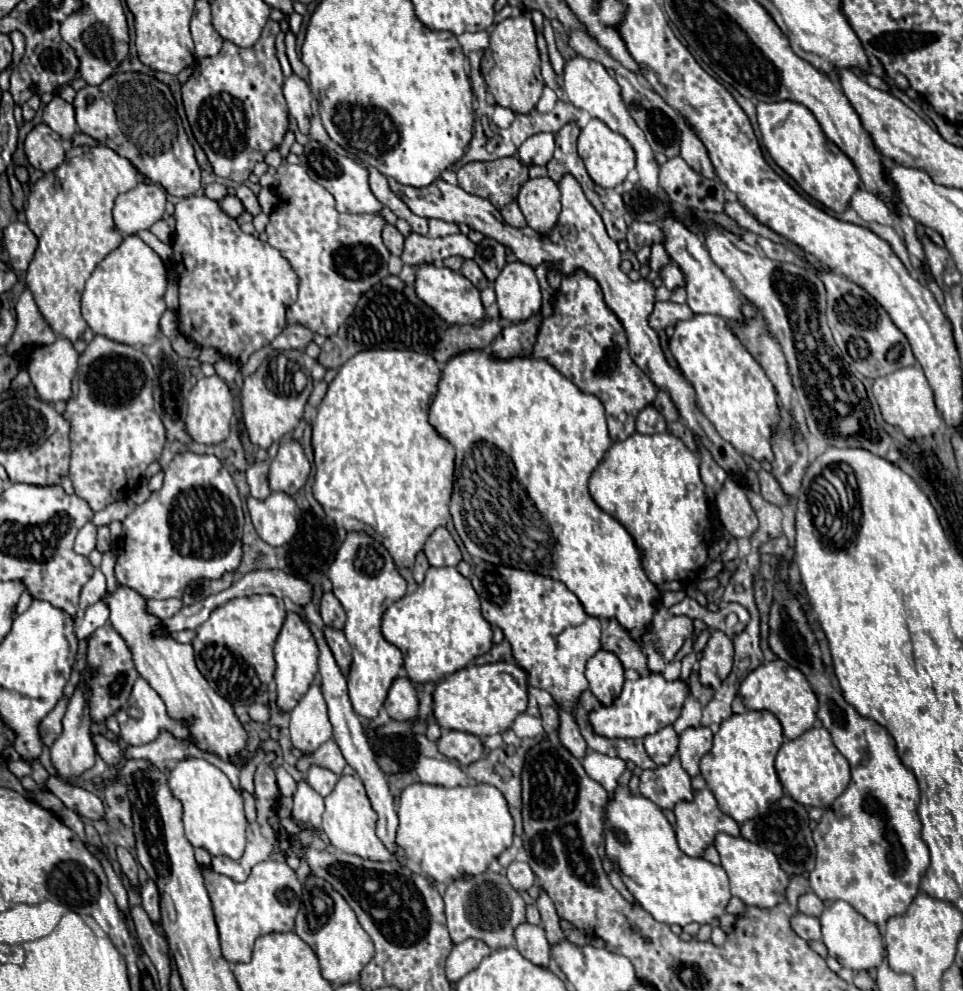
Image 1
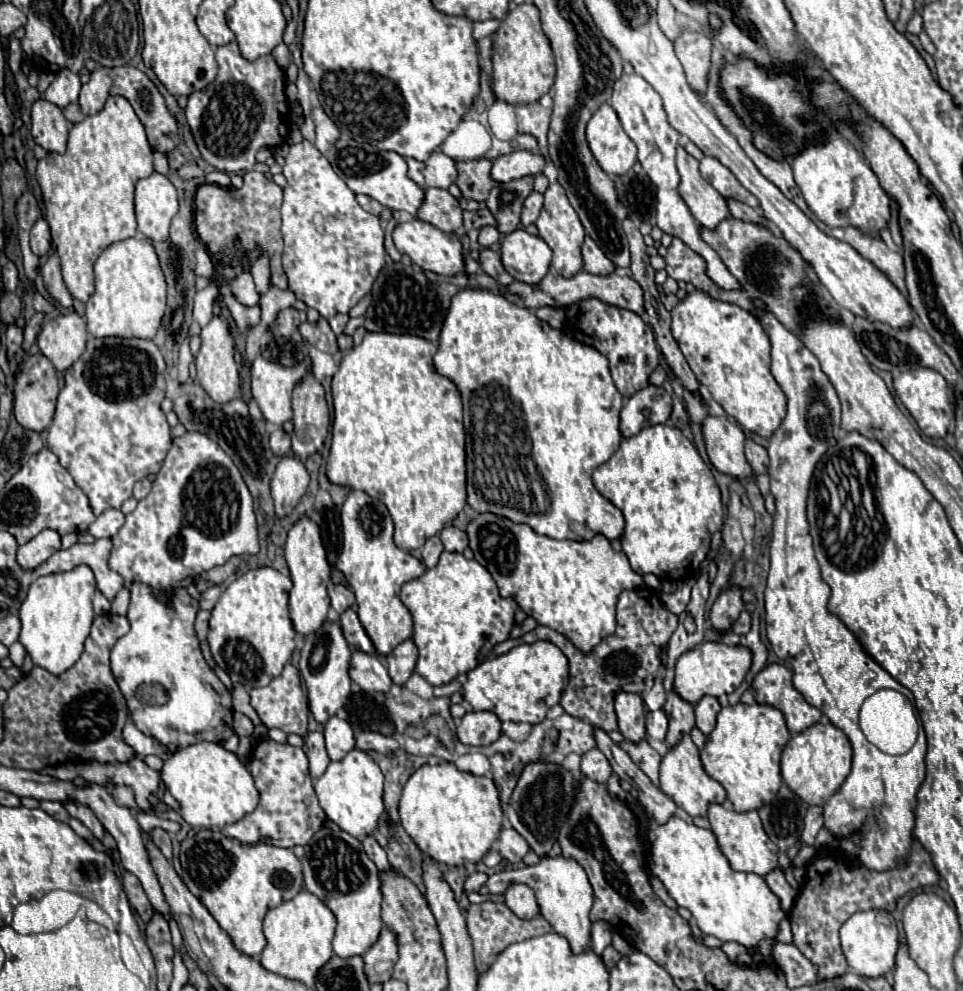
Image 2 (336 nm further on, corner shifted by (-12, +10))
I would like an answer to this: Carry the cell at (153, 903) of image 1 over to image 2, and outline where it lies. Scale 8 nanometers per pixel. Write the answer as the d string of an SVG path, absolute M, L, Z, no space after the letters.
M156 828L156 830L152 832L152 838L154 838L156 846L162 850L162 854L164 854L168 860L172 860L172 842L170 842L168 832L162 830L162 828Z

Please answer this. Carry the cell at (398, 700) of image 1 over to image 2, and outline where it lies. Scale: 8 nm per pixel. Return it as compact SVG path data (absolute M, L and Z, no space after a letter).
M412 640L402 642L388 654L388 674L394 684L404 686L408 678L412 676L418 660L418 648L414 646Z

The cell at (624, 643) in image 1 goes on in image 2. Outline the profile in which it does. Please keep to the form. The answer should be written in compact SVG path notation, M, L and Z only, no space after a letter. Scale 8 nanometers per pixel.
M636 588L636 590L624 590L620 594L616 620L618 620L616 632L604 638L604 642L600 642L596 650L592 650L592 654L586 654L586 656L572 642L568 642L568 638L564 638L562 634L556 634L546 626L536 626L532 632L524 634L522 638L496 644L492 650L492 656L502 656L514 646L532 644L536 640L548 640L556 644L570 664L570 676L562 692L560 706L564 708L564 712L572 714L574 718L584 716L592 726L602 728L604 732L614 732L618 730L618 722L616 722L612 698L620 690L632 690L632 682L646 682L648 676L652 678L656 676L656 666L660 664L660 660L656 662L656 656L660 654L662 646L666 646L672 632L676 630L678 616L664 608L660 596L654 590Z

